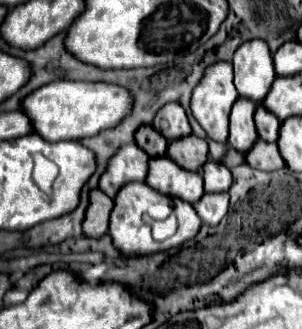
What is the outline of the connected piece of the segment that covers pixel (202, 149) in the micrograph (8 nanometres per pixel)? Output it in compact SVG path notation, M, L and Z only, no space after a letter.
M188 135L186 139L176 139L168 145L168 157L184 167L186 171L200 171L208 161L208 143L196 135Z

